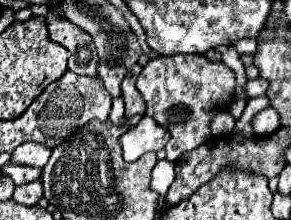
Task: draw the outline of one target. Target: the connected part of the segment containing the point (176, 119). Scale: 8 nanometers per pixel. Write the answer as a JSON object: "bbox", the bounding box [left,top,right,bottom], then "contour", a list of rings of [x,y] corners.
{"bbox":[136,55,234,161],"contour":[[[170,55],[170,57],[156,57],[150,59],[148,65],[144,65],[142,73],[136,79],[136,89],[140,91],[142,99],[146,101],[146,115],[150,115],[158,125],[166,127],[172,135],[172,139],[166,143],[166,159],[176,161],[182,157],[182,153],[196,149],[206,141],[206,137],[212,137],[210,133],[210,121],[220,113],[220,109],[228,109],[230,101],[234,99],[234,71],[228,69],[224,63],[212,63],[204,55]]]}

